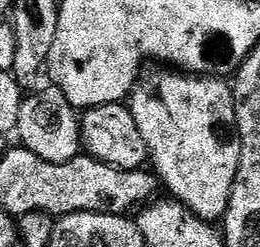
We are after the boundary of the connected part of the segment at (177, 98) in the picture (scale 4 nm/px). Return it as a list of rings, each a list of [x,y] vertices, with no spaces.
[[[159,70],[163,72],[144,71],[139,77],[129,97],[129,107],[133,114],[133,122],[137,122],[137,130],[141,130],[141,138],[145,138],[145,146],[149,157],[150,167],[157,177],[158,183],[168,188],[170,195],[178,200],[180,204],[187,207],[194,216],[208,222],[222,221],[223,215],[227,213],[229,206],[229,194],[233,190],[233,182],[237,178],[237,166],[241,162],[241,142],[235,126],[235,94],[230,83],[227,84],[223,78],[216,78],[211,74],[184,74],[179,70]]]

